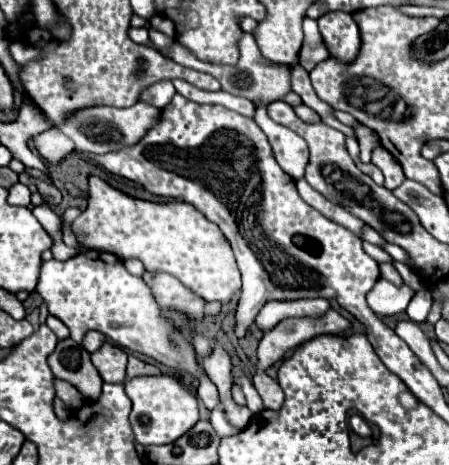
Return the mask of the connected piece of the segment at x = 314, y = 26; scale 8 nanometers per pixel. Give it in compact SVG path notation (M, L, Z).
M305 18L303 21L304 39L300 50L300 66L310 72L318 62L328 58L328 50L324 48L324 42L320 40L317 20Z

